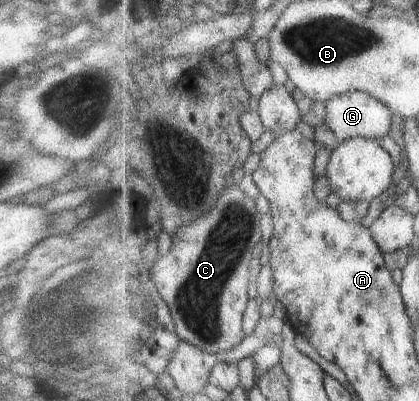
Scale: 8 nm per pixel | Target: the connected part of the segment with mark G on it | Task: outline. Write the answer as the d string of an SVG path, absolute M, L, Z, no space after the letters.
M354 91L332 97L326 104L326 124L337 140L344 142L356 137L380 140L390 135L395 114L393 110L367 92Z

